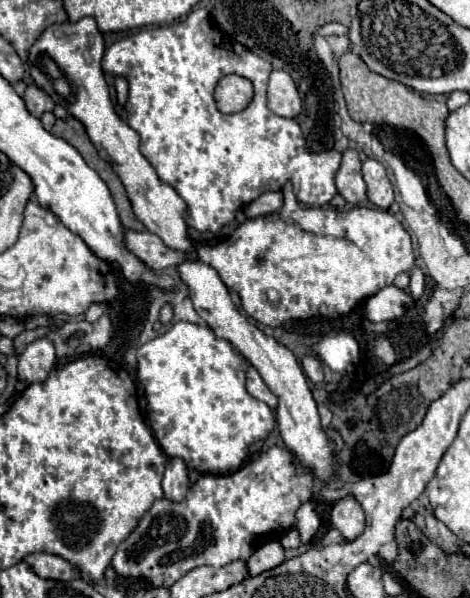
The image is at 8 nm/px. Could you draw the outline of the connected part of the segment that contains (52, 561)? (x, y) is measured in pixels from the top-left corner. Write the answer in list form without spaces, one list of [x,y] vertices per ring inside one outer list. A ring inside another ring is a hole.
[[[35,552],[35,554],[25,556],[25,562],[31,564],[31,568],[43,578],[51,578],[51,580],[77,580],[77,578],[81,578],[79,570],[69,560],[55,556],[55,554]]]

